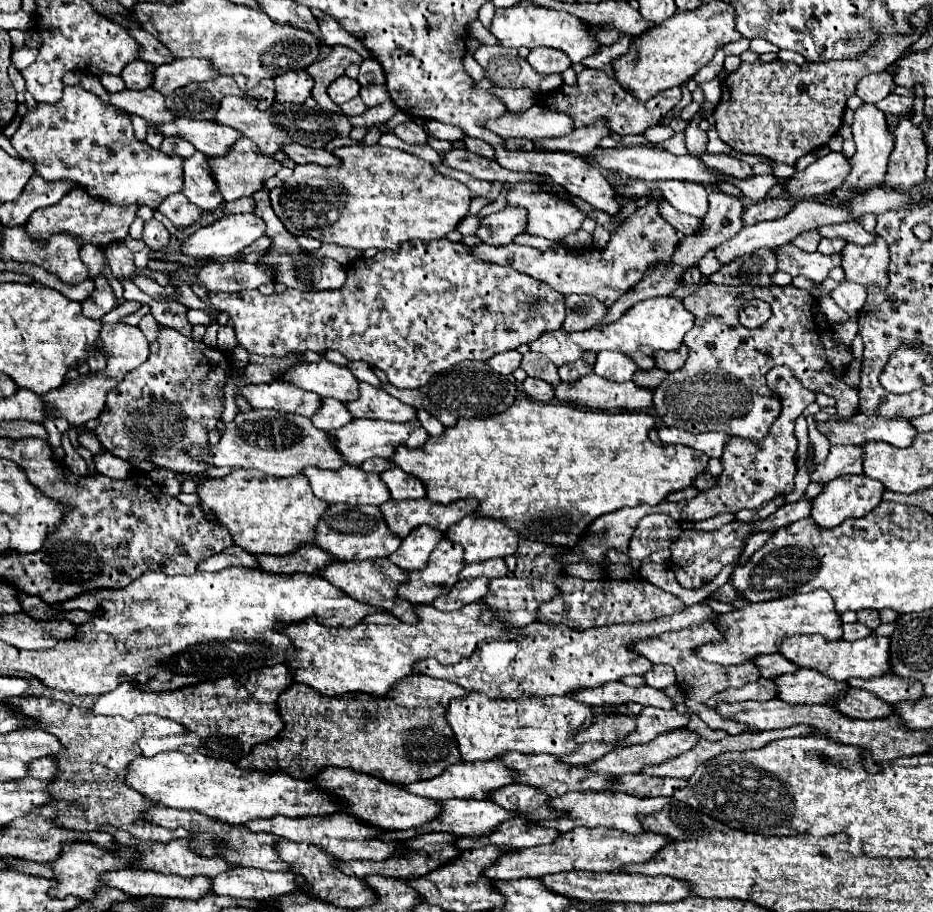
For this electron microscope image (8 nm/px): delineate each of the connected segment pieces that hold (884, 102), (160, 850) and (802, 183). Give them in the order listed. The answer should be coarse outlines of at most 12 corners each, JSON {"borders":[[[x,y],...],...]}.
{"borders":[[[887,95],[875,103],[881,111],[909,115],[913,97]],[[103,829],[135,847],[139,865],[183,877],[233,869],[223,859],[187,851],[187,839],[139,841],[123,829]],[[843,151],[819,157],[785,183],[793,199],[833,191],[851,171]]]}

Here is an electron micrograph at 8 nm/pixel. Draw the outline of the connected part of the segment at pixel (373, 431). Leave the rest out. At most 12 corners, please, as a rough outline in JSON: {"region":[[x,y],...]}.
{"region":[[355,419],[329,431],[349,465],[423,447],[415,421]]}

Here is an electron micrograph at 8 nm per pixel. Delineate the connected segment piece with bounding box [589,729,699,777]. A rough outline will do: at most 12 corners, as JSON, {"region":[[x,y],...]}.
{"region":[[691,729],[661,733],[647,745],[609,751],[591,763],[599,775],[641,773],[695,747]]}

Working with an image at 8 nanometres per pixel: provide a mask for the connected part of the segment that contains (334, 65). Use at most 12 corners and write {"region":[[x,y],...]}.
{"region":[[335,45],[325,59],[307,67],[315,79],[313,99],[331,113],[339,111],[325,89],[349,65],[359,53]]}

